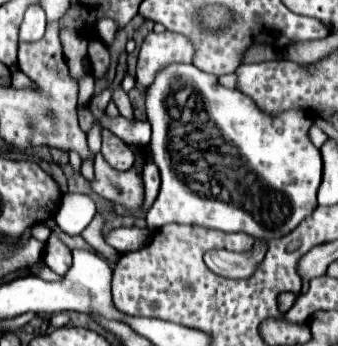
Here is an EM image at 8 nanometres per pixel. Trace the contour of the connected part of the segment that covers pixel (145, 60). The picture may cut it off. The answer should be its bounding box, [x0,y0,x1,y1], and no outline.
[137,32,193,88]

